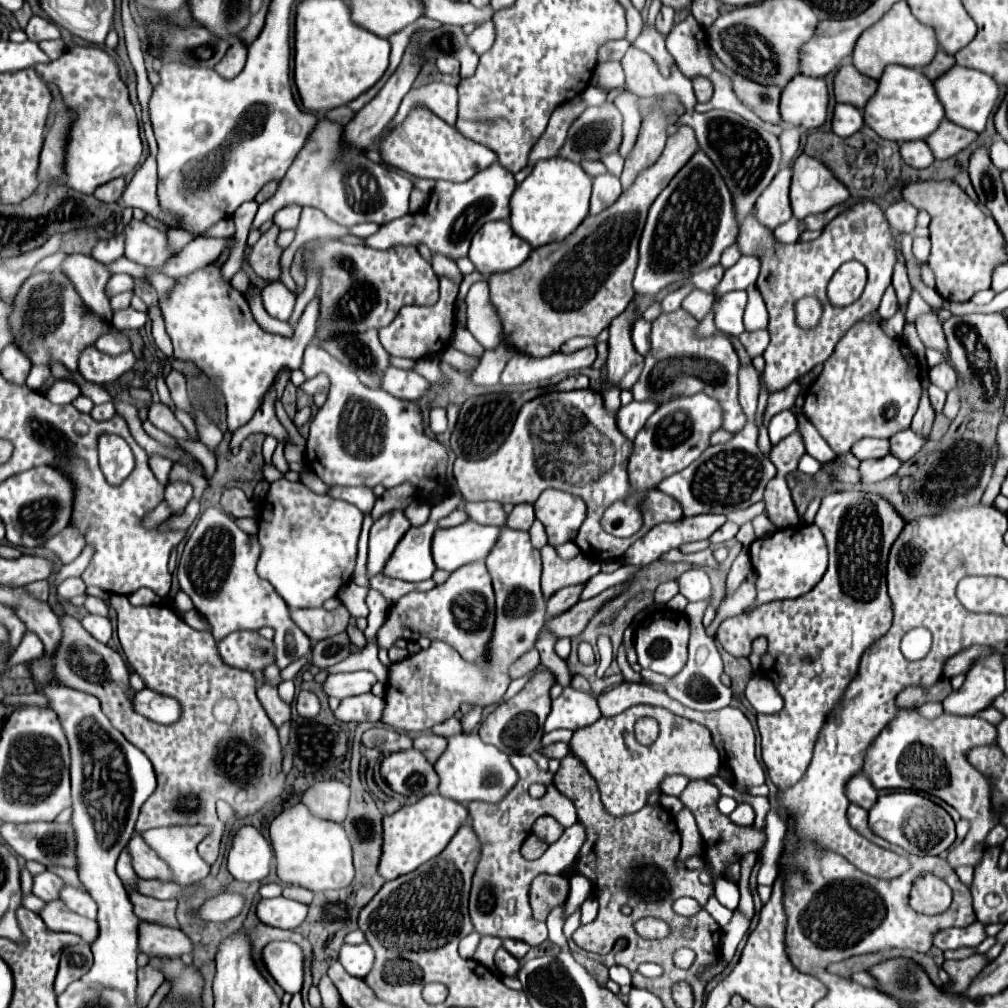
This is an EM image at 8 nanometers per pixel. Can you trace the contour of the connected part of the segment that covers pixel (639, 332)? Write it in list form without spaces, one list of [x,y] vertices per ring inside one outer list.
[[[644,319],[634,321],[632,325],[632,343],[640,355],[646,355],[648,351],[648,335],[650,335],[650,323]]]

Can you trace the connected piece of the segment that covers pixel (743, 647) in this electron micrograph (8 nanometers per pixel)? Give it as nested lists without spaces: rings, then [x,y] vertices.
[[[850,489],[850,491],[828,493],[822,499],[822,505],[816,513],[814,523],[820,527],[822,535],[826,537],[828,553],[830,553],[830,565],[822,581],[802,597],[786,599],[786,601],[770,601],[770,603],[758,605],[750,613],[724,619],[716,633],[718,641],[726,651],[730,651],[732,655],[744,655],[744,657],[750,657],[752,641],[756,637],[768,639],[768,649],[762,655],[758,673],[774,683],[776,691],[784,699],[784,707],[774,715],[760,713],[758,731],[762,737],[762,759],[766,763],[772,783],[780,791],[796,785],[802,779],[802,775],[806,773],[812,761],[812,751],[818,741],[818,735],[826,723],[824,719],[842,701],[848,685],[856,677],[862,653],[876,639],[880,639],[892,625],[892,603],[886,591],[886,561],[896,535],[904,527],[902,515],[882,495],[872,491]]]

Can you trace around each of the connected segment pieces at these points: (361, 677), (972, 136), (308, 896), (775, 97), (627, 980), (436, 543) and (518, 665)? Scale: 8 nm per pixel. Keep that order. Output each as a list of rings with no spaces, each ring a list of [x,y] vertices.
[[[354,671],[354,673],[336,673],[328,675],[324,681],[324,691],[328,697],[346,699],[352,695],[368,693],[376,683],[376,677],[370,671]]]
[[[948,119],[926,139],[936,159],[950,159],[978,139],[978,133],[964,129]]]
[[[284,887],[284,893],[282,893],[284,897],[288,897],[288,899],[294,899],[294,901],[300,901],[300,903],[306,903],[306,905],[310,905],[312,903],[312,899],[314,899],[314,893],[312,891],[308,891],[308,889],[304,889],[304,887]]]
[[[712,55],[712,59],[714,59],[716,69],[722,69],[732,77],[736,95],[740,97],[740,101],[744,101],[746,107],[750,107],[750,111],[754,111],[762,121],[782,125],[782,117],[778,111],[778,101],[780,101],[780,89],[778,87],[760,87],[756,83],[748,83],[748,79],[740,79],[740,75],[728,71],[728,67],[724,67],[716,59],[716,55]]]
[[[612,965],[612,967],[610,967],[610,979],[612,979],[614,983],[618,983],[620,987],[622,987],[622,985],[632,985],[632,975],[630,975],[630,971],[628,971],[626,967],[620,967],[620,965]]]
[[[466,521],[452,529],[436,529],[432,539],[432,555],[438,569],[448,573],[462,565],[484,561],[500,537],[500,527],[486,527]]]
[[[530,649],[530,651],[526,651],[522,657],[518,657],[518,659],[510,665],[508,675],[510,675],[510,679],[518,679],[518,677],[526,675],[528,671],[532,671],[538,663],[540,663],[538,651],[536,651],[536,649]]]

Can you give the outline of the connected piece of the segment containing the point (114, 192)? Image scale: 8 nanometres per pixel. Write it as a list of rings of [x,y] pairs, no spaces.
[[[120,177],[120,179],[112,179],[110,183],[100,185],[100,187],[94,191],[94,197],[96,197],[98,201],[102,201],[102,203],[116,203],[116,201],[122,197],[124,187],[126,187],[126,183],[124,183],[122,177]]]

